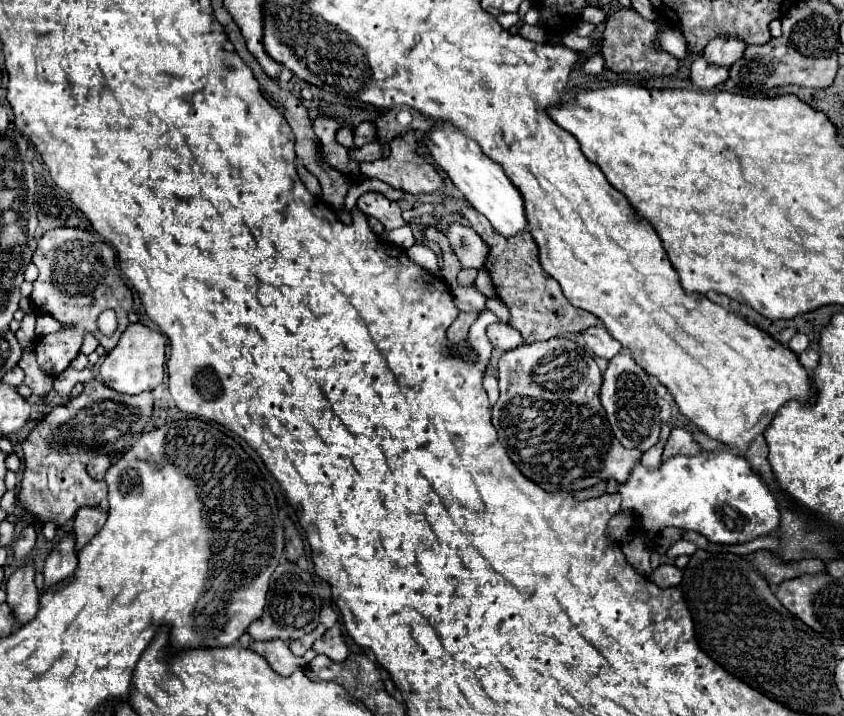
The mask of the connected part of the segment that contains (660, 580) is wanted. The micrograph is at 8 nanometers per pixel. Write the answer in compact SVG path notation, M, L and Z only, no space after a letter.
M659 565L653 573L651 573L651 581L659 587L675 587L681 581L681 571L675 565Z

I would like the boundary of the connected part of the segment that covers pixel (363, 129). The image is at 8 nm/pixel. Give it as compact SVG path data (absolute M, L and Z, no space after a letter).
M361 123L357 129L355 129L355 145L361 147L365 143L371 143L375 141L375 129L371 123Z

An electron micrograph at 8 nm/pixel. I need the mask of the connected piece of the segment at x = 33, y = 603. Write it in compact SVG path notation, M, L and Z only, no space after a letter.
M25 561L19 569L7 579L7 603L17 615L17 621L23 625L31 621L31 617L39 609L39 591L33 583L35 579L35 563Z

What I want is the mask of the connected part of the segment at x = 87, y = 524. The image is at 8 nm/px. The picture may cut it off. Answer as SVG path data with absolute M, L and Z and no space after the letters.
M83 507L75 515L75 537L77 537L77 549L81 549L107 521L107 513L101 507Z

